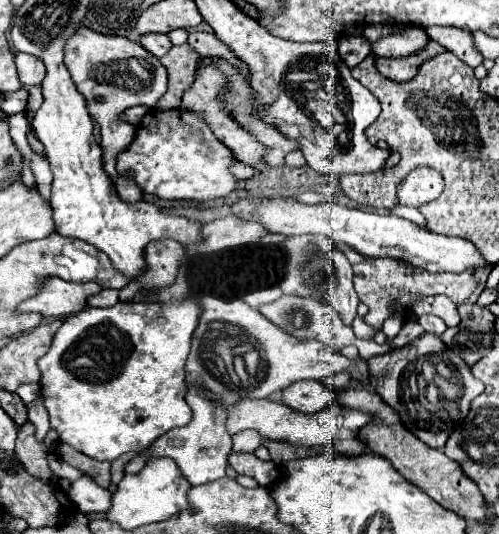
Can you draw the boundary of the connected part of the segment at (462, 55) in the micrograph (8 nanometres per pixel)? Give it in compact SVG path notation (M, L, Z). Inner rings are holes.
M432 26L426 30L428 36L446 46L452 54L456 54L462 62L466 62L468 66L476 68L478 64L482 64L482 54L478 54L478 50L474 50L474 38L470 30L458 30L452 26Z

